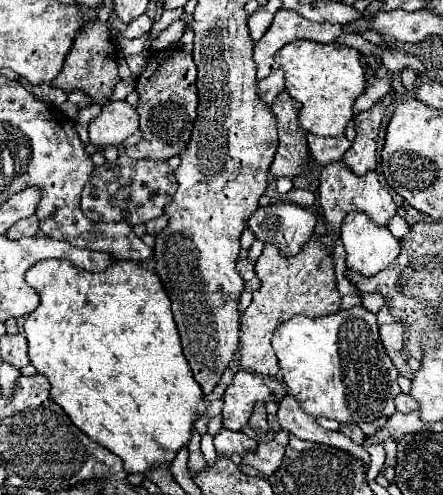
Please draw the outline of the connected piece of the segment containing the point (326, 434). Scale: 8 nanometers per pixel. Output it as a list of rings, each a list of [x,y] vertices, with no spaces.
[[[287,395],[279,403],[277,421],[279,421],[279,425],[285,431],[293,433],[299,439],[313,441],[313,443],[325,443],[325,445],[331,445],[331,447],[339,447],[339,449],[343,449],[343,451],[347,451],[347,453],[351,453],[351,455],[355,455],[359,459],[363,457],[363,463],[369,463],[369,455],[367,455],[367,451],[361,445],[353,443],[341,431],[327,431],[327,429],[323,429],[317,423],[317,419],[311,417],[309,413],[305,413],[301,403],[295,397],[291,397],[291,395]]]

